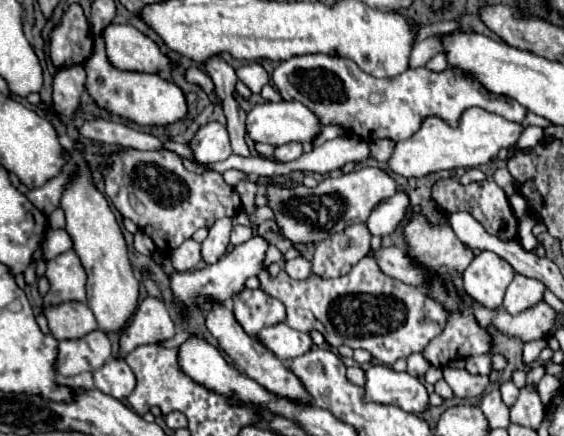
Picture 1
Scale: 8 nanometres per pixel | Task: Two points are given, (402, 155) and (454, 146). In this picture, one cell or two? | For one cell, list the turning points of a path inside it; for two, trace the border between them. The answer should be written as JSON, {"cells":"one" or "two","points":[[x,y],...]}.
{"cells":"one","points":[[429,153]]}

